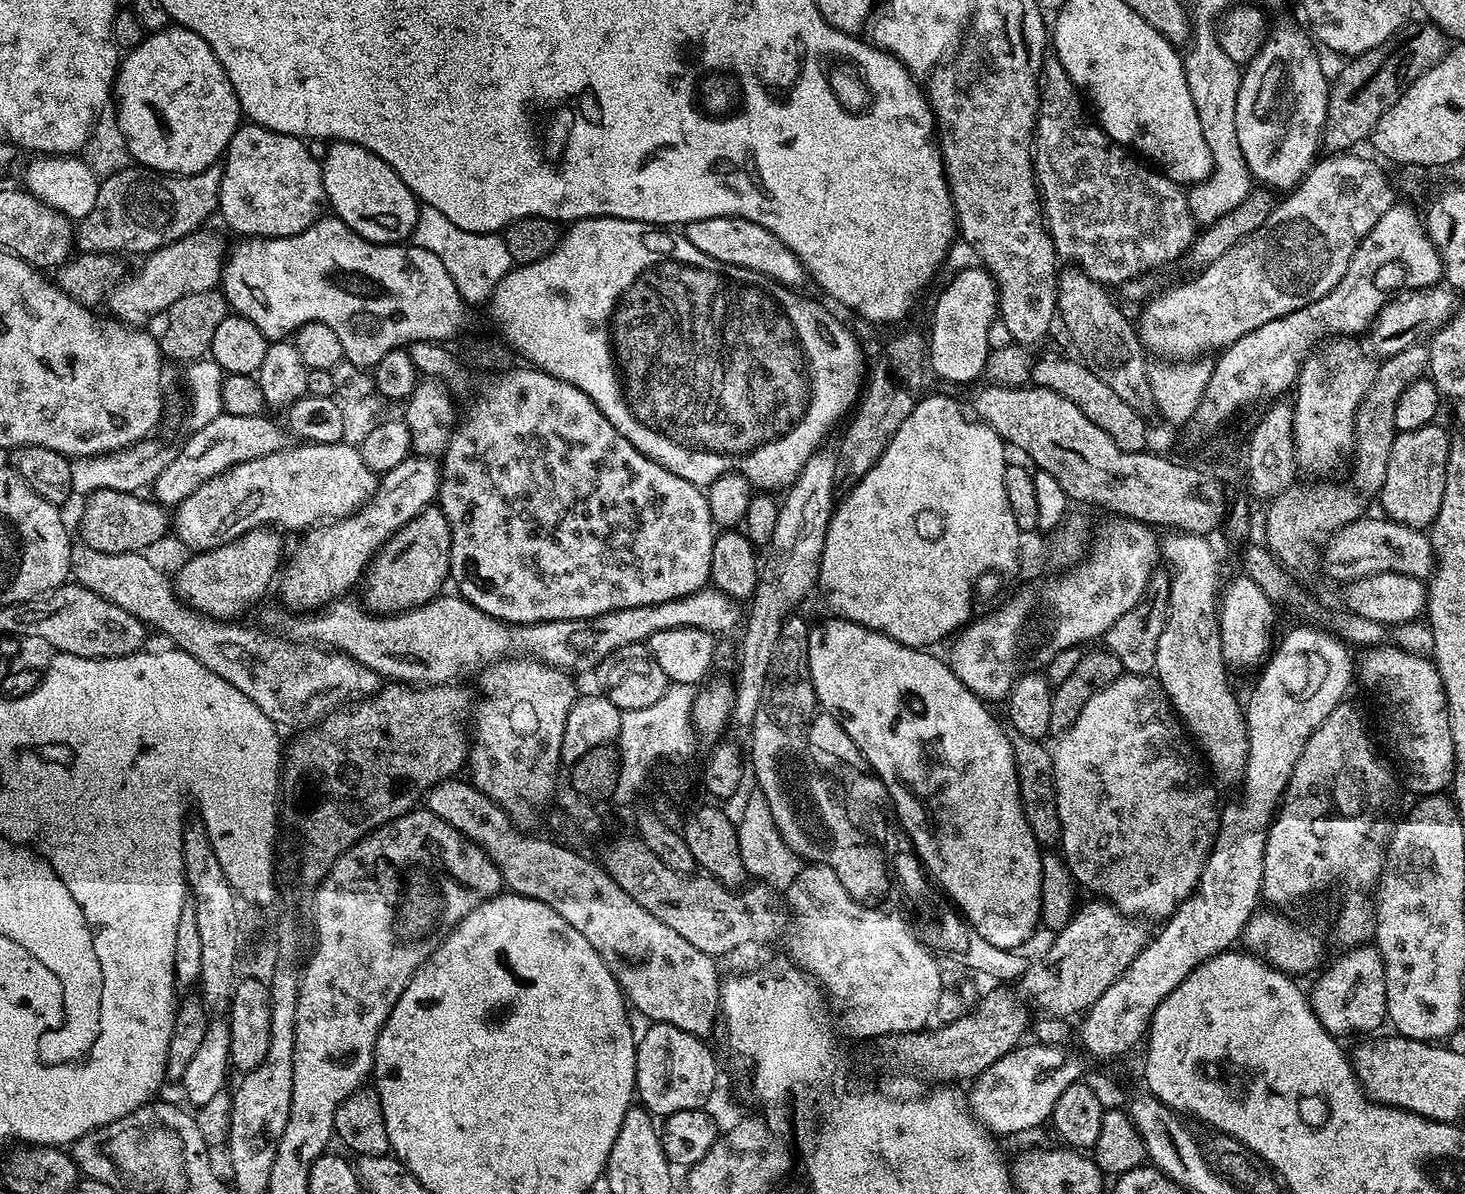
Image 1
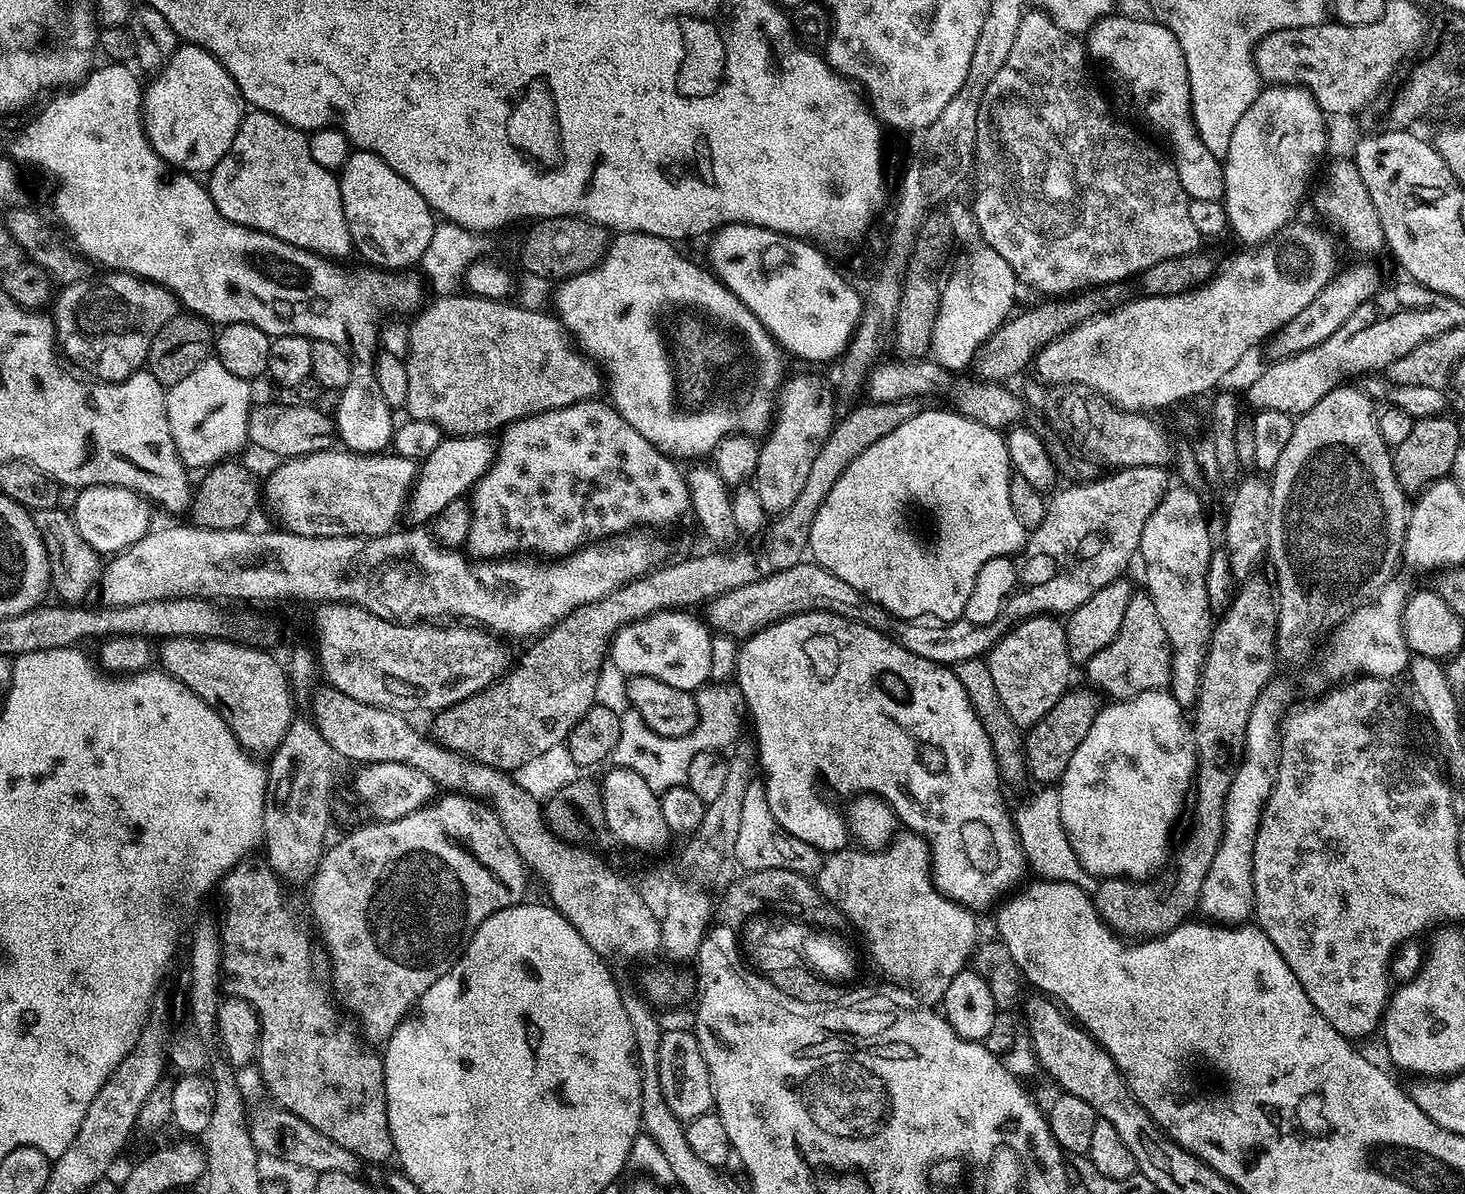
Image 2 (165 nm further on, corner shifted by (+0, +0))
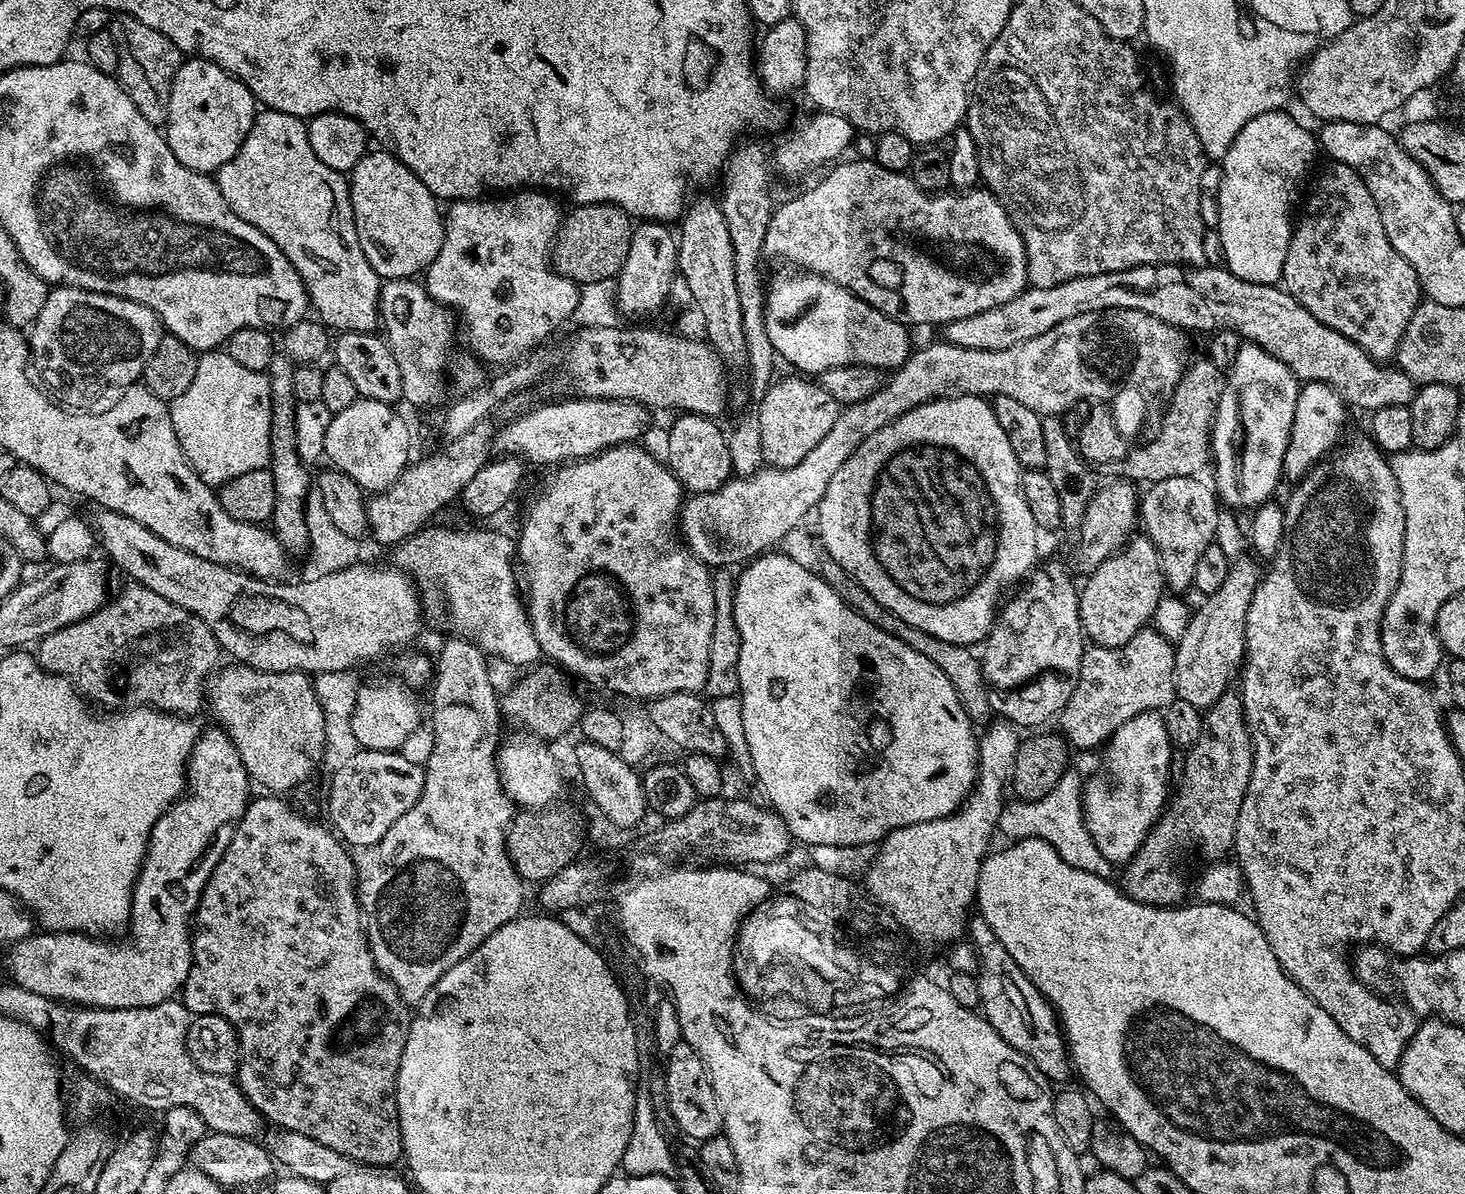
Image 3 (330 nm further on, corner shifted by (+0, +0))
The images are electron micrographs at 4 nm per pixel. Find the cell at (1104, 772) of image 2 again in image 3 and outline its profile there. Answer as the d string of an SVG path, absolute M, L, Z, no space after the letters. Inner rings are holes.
M1160 712L1138 714L1130 718L1130 722L1122 722L1106 742L1103 752L1108 780L1083 781L1086 830L1090 830L1094 846L1102 850L1102 858L1114 866L1123 866L1136 855L1169 803L1168 771L1172 768L1172 744L1174 738L1166 730Z

